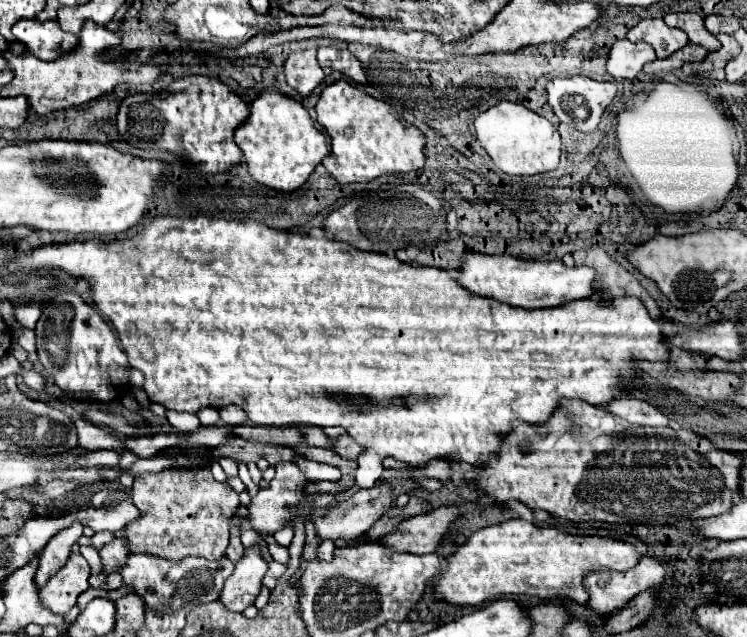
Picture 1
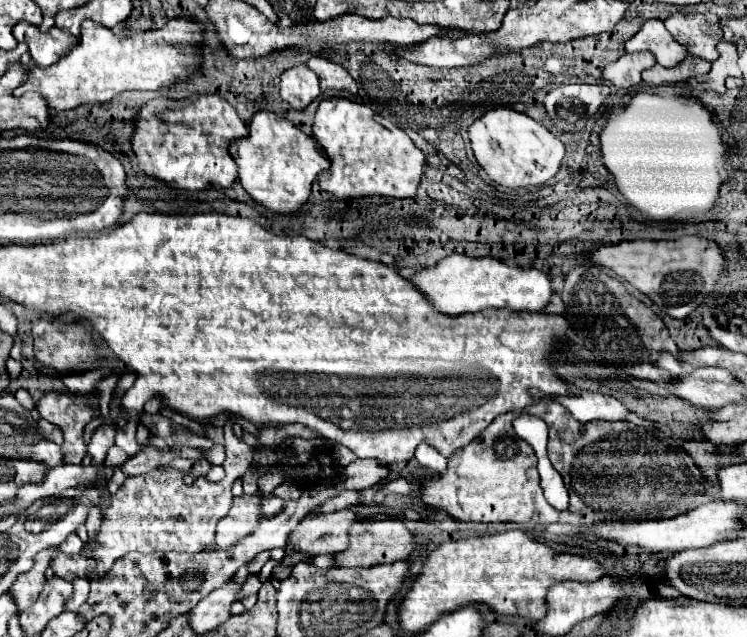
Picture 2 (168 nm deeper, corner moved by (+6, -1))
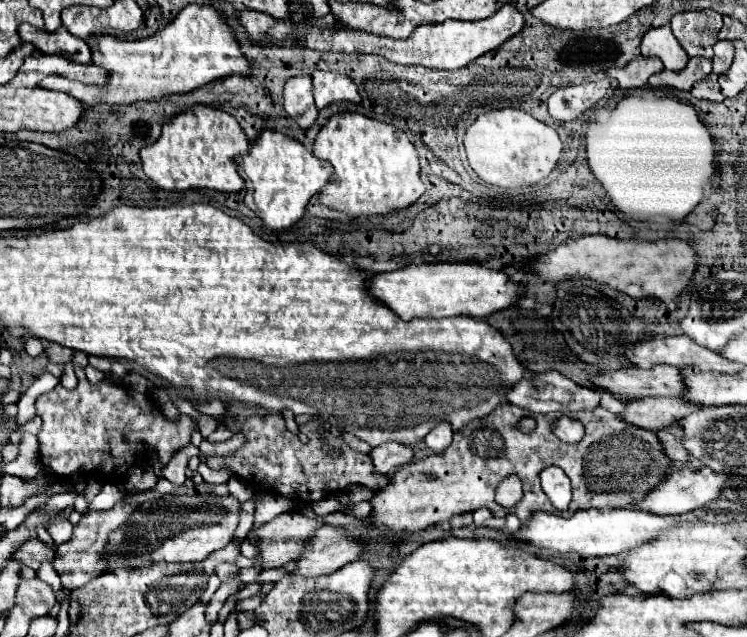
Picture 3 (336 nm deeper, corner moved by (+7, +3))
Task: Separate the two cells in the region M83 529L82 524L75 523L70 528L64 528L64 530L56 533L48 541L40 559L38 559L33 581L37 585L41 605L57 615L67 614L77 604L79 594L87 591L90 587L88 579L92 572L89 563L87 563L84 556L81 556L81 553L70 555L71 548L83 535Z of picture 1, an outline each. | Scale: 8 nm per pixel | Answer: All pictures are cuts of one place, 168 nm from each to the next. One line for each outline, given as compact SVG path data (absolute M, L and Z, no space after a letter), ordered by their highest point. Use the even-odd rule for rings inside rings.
M75 523L70 528L64 528L64 530L56 533L48 541L40 559L38 559L37 570L33 578L38 591L42 590L47 581L57 575L64 564L67 563L71 548L83 535L83 529L82 524Z
M81 553L77 555L70 555L67 563L64 564L63 568L59 570L59 573L50 578L44 588L39 591L41 605L46 610L50 610L57 615L67 614L77 604L77 598L79 594L87 591L90 587L89 576L92 574L89 563L85 560Z

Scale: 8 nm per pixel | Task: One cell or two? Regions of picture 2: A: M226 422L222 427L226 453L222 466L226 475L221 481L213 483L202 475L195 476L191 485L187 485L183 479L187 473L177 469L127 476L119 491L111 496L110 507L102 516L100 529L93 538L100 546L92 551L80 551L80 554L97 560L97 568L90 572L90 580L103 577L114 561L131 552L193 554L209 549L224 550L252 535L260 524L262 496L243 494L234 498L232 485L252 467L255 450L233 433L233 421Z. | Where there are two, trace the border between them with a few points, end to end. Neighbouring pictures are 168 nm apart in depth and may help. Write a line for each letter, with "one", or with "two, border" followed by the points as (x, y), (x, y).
A: two, border (234, 498), (231, 508), (215, 525), (214, 543), (216, 548)

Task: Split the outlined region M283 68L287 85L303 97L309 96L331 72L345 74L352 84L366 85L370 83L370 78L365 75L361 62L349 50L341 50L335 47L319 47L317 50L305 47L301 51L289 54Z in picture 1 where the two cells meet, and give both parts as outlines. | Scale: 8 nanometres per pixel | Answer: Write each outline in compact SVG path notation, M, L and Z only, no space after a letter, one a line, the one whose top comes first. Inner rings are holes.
M305 47L289 54L283 67L284 79L300 96L309 96L326 78L324 70L317 63L316 50Z
M319 47L316 50L317 63L326 75L331 72L340 72L350 79L352 84L366 85L370 78L364 73L362 64L349 50L341 50L335 47Z

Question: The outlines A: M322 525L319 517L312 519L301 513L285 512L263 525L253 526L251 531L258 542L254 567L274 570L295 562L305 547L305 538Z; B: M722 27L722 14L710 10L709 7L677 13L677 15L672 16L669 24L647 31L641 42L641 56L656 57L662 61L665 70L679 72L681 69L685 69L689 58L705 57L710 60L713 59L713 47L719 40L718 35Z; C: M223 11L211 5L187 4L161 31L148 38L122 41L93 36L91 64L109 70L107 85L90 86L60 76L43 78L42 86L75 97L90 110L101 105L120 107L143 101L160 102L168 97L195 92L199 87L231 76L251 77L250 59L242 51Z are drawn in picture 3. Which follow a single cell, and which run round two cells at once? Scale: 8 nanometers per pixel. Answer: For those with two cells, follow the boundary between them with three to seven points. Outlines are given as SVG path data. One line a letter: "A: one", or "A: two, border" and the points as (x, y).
A: one
B: two, border (669, 23), (671, 32), (689, 57)
C: one

